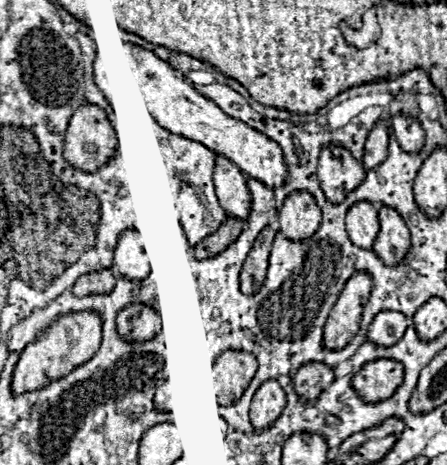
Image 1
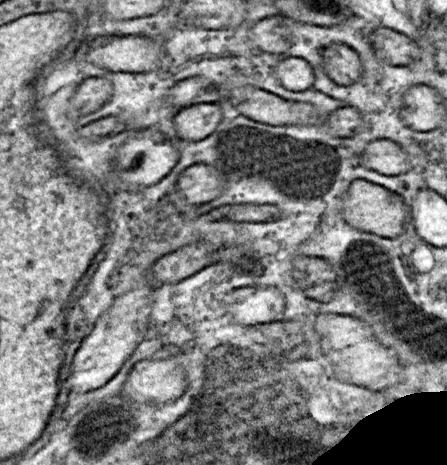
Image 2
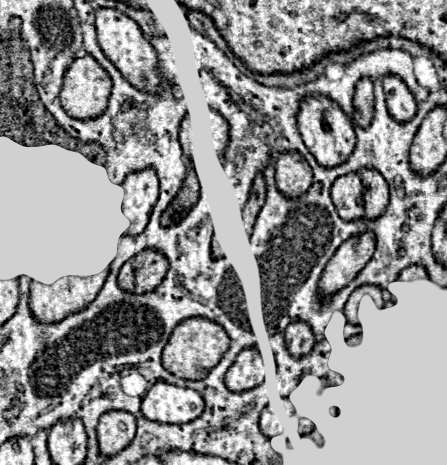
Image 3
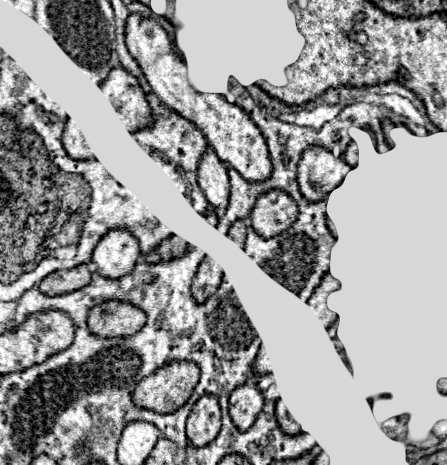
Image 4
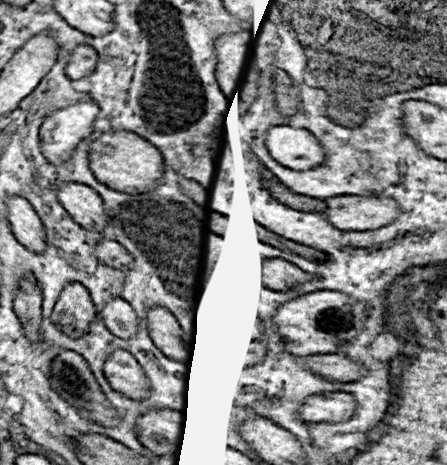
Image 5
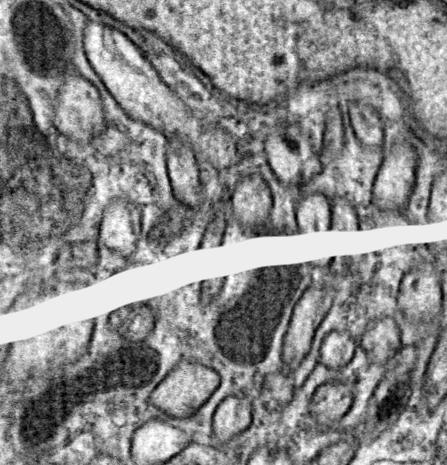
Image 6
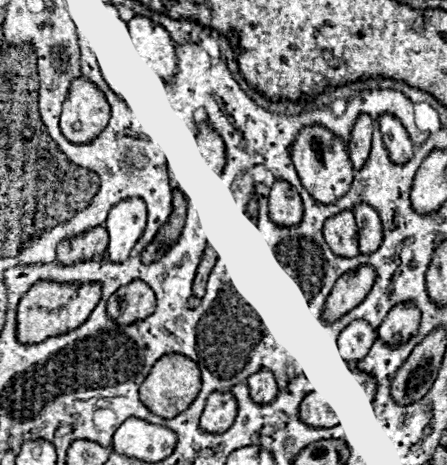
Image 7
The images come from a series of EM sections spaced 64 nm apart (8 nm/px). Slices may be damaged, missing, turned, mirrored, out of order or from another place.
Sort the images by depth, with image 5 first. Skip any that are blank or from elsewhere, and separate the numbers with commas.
5, 7, 3, 2, 6, 1, 4

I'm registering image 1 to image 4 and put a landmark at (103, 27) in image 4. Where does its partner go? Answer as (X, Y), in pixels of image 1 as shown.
(74, 67)

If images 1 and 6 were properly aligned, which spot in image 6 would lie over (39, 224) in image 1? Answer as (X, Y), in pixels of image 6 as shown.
(28, 199)

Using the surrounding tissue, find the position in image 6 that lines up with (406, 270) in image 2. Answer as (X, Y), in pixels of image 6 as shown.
(119, 397)

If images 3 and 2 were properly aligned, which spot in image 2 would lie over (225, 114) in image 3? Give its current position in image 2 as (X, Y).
(149, 263)

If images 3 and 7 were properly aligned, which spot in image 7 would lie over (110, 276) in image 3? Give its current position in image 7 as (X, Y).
(95, 309)

